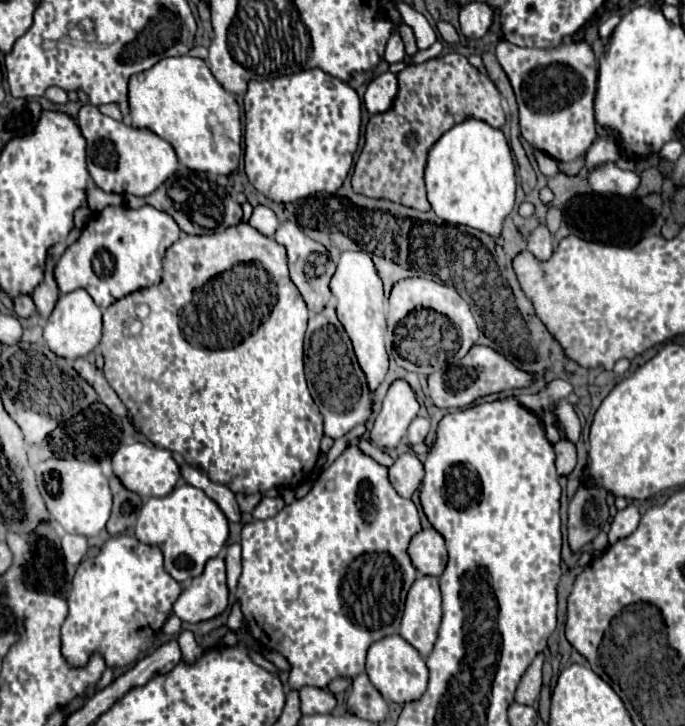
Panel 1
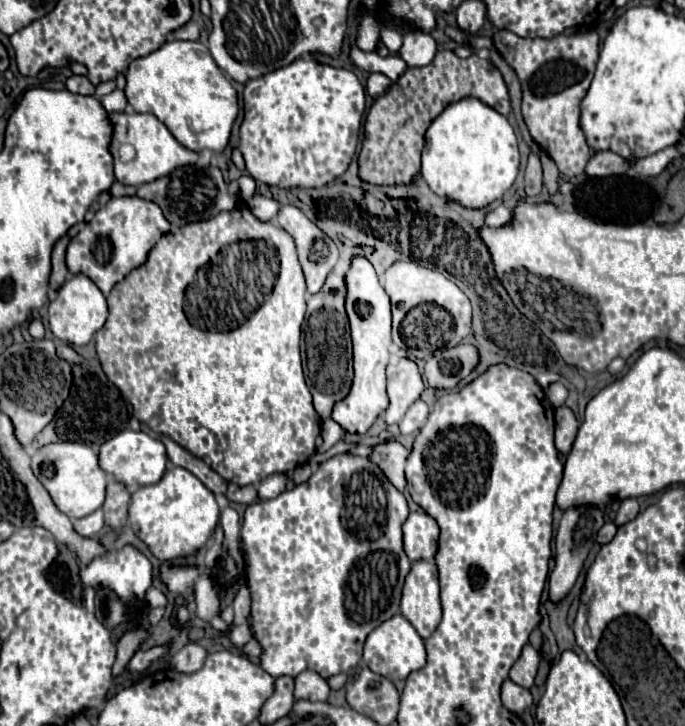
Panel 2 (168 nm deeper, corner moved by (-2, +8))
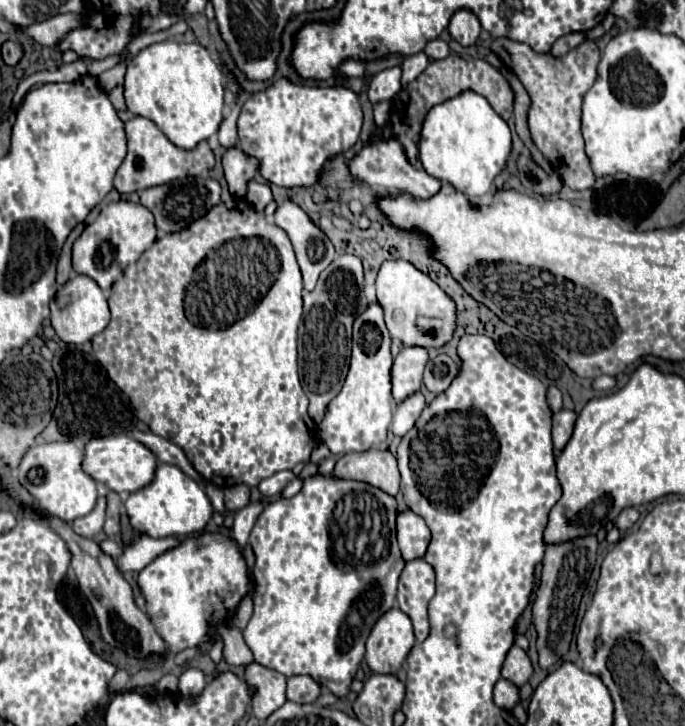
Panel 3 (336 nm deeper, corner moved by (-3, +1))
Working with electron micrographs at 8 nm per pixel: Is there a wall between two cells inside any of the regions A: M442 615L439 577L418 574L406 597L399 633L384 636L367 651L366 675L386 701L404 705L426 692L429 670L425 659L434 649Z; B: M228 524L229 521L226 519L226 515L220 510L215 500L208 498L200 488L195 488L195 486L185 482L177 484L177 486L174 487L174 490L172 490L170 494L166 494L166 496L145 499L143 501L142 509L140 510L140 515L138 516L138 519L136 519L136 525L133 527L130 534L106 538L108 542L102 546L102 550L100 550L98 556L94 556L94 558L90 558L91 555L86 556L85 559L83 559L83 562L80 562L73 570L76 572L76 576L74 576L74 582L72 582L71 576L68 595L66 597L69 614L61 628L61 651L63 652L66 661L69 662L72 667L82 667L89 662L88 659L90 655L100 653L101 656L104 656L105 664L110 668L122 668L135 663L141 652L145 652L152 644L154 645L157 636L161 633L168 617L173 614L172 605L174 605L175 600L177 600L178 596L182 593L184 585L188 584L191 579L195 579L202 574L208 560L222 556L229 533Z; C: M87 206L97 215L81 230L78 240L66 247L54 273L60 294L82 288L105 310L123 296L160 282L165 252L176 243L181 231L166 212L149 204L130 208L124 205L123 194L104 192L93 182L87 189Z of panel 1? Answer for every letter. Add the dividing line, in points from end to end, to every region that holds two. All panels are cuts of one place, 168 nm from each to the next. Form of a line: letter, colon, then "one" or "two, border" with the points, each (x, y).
A: two, border (398, 633), (412, 646), (424, 659)
B: two, border (130, 533), (141, 542), (155, 545), (162, 554), (163, 569), (174, 579), (184, 584)
C: two, border (123, 204), (106, 205), (96, 213)

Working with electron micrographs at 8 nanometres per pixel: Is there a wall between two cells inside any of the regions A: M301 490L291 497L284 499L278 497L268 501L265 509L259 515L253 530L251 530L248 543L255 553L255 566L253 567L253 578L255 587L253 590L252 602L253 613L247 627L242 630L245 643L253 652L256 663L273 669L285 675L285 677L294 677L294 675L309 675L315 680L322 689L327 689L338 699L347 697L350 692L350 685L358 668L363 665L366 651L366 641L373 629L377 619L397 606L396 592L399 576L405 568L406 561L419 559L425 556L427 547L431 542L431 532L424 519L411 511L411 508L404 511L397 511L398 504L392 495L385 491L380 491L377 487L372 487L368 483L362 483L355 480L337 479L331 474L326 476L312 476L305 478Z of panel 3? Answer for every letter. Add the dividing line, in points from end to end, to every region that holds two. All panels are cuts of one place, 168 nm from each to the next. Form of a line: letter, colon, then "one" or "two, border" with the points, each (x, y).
A: two, border (398, 511), (395, 516), (395, 535), (400, 555), (405, 561)

